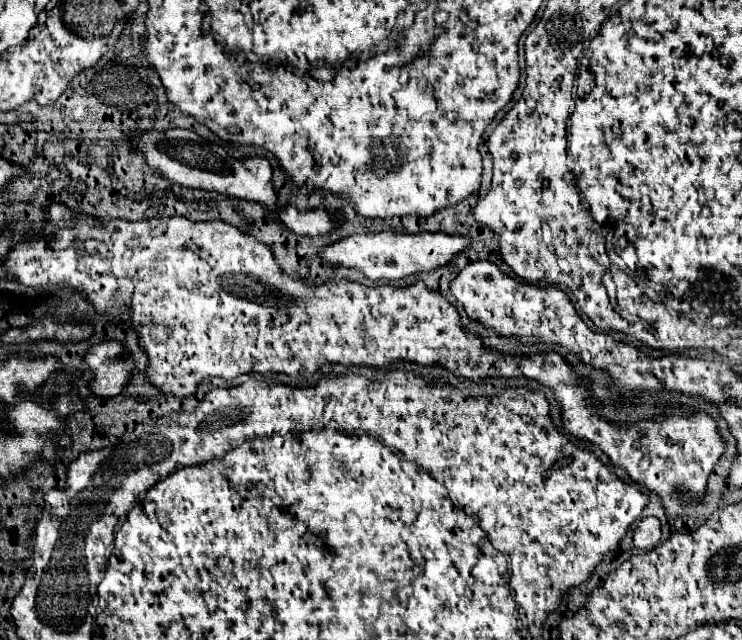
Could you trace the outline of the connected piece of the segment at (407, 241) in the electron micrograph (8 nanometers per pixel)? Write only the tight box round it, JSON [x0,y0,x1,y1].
[321,232,471,282]

